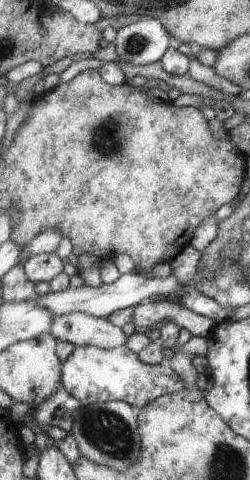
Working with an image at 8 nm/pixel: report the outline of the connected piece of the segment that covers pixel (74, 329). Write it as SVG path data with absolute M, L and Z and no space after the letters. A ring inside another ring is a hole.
M80 312L54 315L49 334L56 340L71 343L74 347L93 345L115 348L128 338L120 327L112 326L106 318L88 316Z

